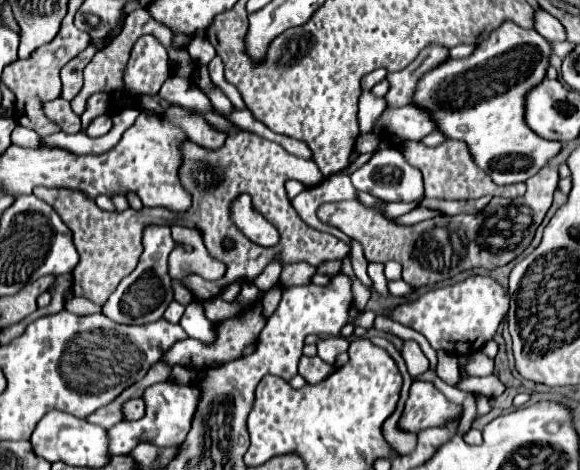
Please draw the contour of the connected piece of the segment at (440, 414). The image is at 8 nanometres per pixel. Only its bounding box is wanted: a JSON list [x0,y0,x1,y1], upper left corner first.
[398,381,464,433]

